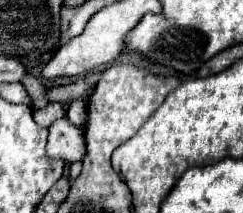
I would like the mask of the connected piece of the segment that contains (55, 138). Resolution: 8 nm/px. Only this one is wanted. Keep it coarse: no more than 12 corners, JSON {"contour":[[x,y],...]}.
{"contour":[[70,120],[50,128],[46,154],[82,160],[84,134]]}

